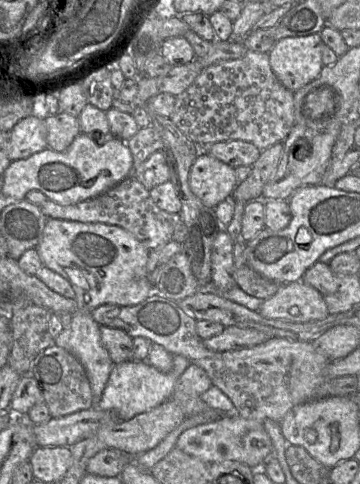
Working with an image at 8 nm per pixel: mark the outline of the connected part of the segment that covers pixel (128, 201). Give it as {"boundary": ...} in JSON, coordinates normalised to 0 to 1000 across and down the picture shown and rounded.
{"boundary":[[[361,362],[292,399],[211,421],[169,424],[131,411],[106,426],[133,450],[322,465],[364,481],[406,512],[422,517],[478,496],[483,473],[506,452],[494,440],[447,434],[422,413],[414,395]]]}

